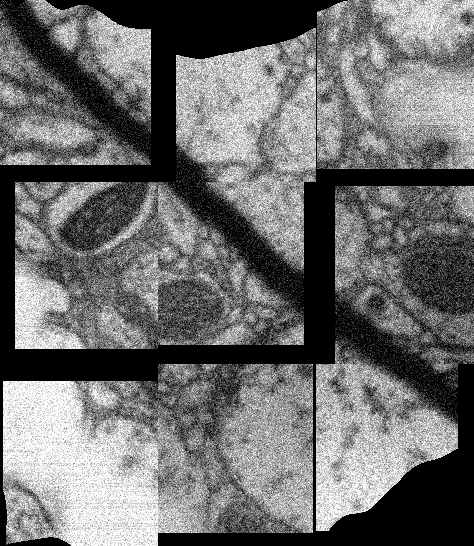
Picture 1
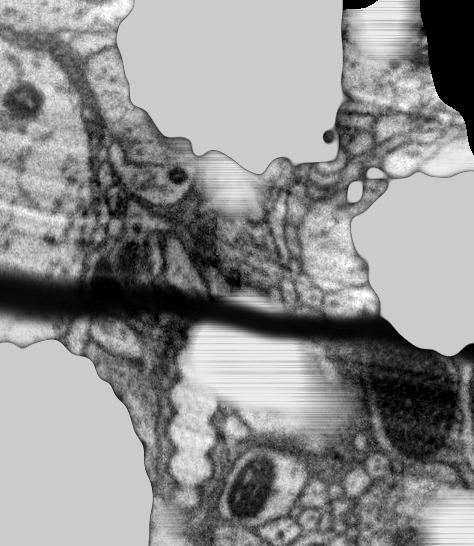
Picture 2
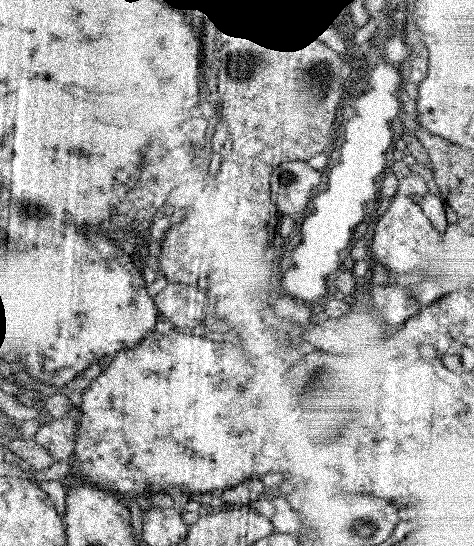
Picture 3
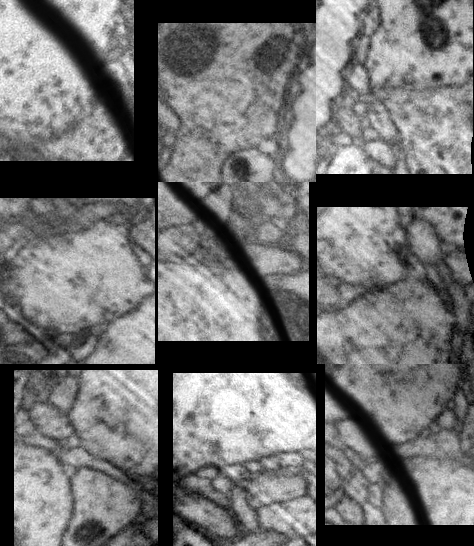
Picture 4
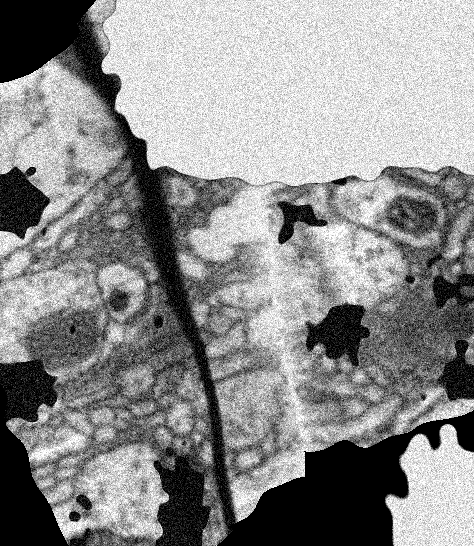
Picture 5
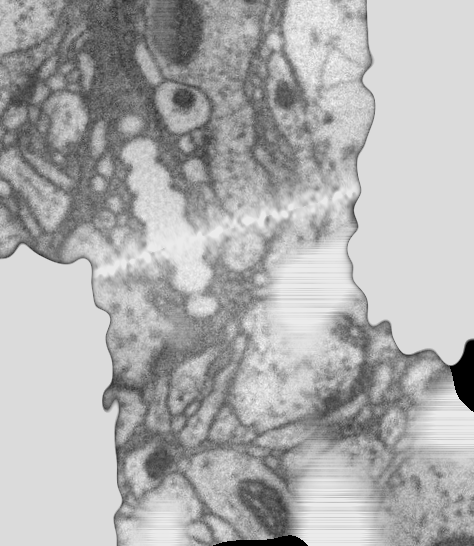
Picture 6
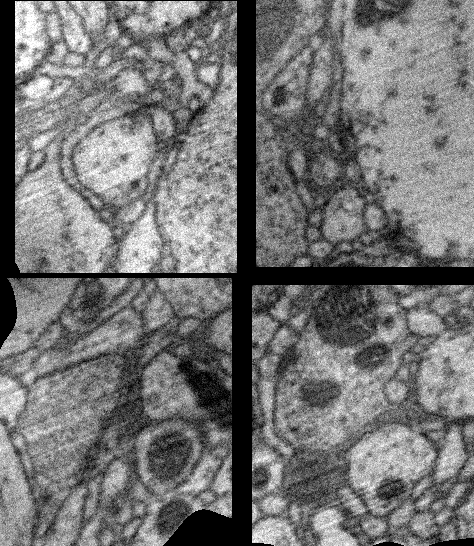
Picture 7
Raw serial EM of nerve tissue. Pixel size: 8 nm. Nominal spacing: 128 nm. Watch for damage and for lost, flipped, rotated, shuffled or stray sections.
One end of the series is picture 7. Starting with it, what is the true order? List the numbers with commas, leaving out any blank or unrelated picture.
7, 1, 2, 5, 6, 3, 4

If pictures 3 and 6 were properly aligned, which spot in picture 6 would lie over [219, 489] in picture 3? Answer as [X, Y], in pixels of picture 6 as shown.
[230, 434]

